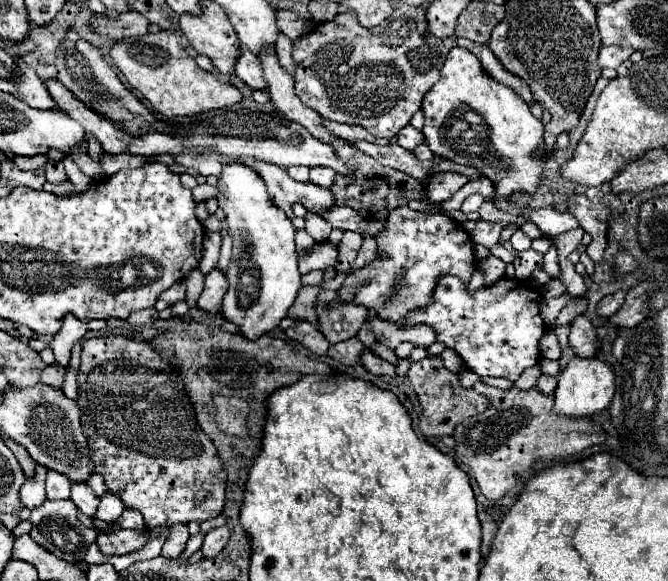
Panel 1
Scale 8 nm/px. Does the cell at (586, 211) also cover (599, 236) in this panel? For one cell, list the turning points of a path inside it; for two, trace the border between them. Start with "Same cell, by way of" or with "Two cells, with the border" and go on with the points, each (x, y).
Same cell, by way of (592, 224)

